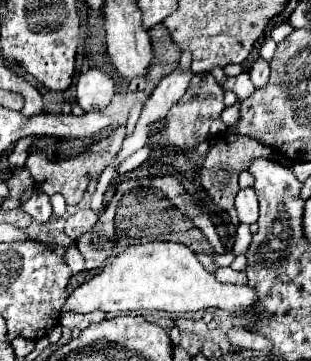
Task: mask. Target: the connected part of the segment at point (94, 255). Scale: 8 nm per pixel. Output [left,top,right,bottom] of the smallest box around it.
[77,179,143,269]

